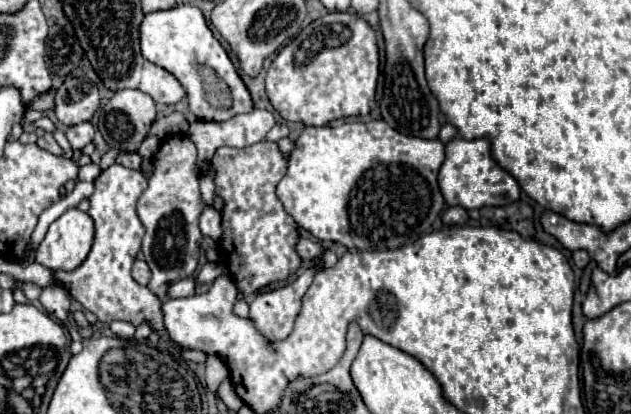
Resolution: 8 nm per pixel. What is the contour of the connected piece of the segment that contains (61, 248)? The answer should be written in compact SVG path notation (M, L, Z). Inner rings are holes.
M72 207L50 227L36 251L36 261L52 271L74 271L90 253L94 241L94 221L88 213Z

